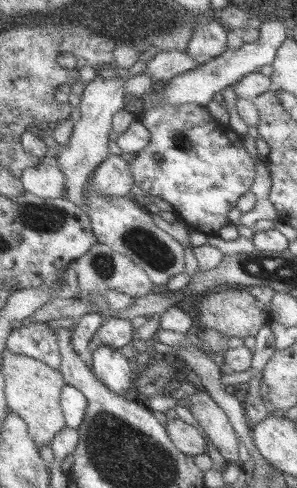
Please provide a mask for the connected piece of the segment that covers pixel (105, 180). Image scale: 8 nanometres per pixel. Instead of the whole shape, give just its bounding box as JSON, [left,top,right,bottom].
[87,154,137,197]

